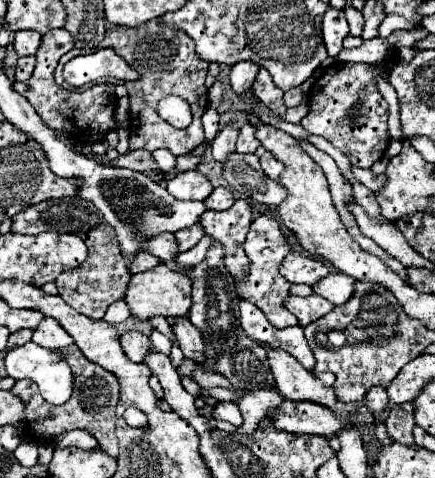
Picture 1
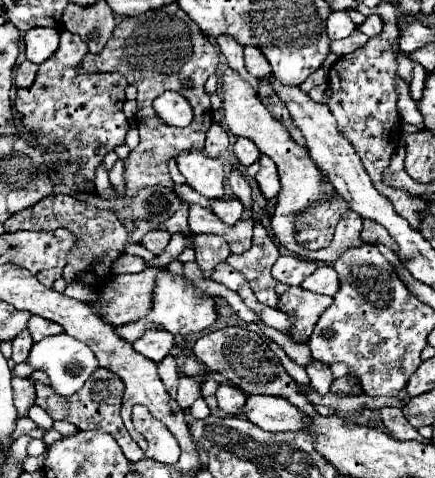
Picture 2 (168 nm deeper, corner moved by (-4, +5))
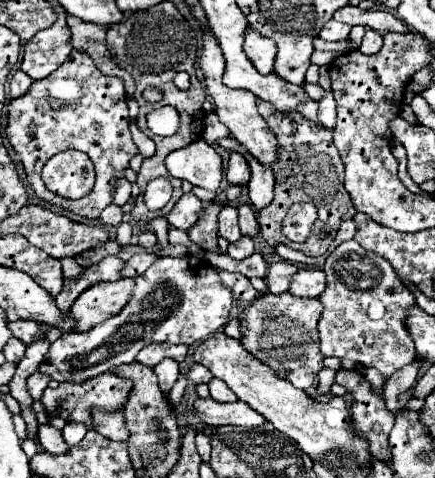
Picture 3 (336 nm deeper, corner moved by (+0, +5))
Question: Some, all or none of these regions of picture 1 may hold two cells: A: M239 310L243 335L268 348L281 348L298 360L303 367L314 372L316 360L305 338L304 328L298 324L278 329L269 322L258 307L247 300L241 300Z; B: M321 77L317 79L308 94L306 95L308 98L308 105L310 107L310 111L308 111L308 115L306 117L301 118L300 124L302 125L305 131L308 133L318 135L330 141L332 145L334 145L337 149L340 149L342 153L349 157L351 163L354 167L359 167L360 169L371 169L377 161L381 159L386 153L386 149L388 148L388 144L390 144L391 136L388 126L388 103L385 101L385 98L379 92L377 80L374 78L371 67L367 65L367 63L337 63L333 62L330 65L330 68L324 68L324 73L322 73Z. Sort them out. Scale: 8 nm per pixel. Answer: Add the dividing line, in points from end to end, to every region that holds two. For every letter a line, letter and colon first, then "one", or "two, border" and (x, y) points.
A: one
B: one

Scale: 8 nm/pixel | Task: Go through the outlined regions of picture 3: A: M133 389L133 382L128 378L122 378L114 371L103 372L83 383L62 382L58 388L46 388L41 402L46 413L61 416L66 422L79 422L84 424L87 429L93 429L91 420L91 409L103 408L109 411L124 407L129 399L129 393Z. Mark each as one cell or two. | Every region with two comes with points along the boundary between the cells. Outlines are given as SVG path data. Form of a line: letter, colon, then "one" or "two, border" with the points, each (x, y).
A: one

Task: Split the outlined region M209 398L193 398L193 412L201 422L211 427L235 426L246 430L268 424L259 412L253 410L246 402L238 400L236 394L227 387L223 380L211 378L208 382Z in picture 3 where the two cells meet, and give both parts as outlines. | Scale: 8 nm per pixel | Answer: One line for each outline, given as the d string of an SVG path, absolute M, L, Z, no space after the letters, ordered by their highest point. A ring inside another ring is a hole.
M213 377L208 382L208 385L211 393L210 398L213 398L213 400L220 403L231 403L238 400L236 394L227 387L227 384L223 380Z
M193 398L193 412L201 422L211 427L235 426L246 430L268 424L259 412L253 410L246 402L237 400L231 403L220 403L213 398Z

